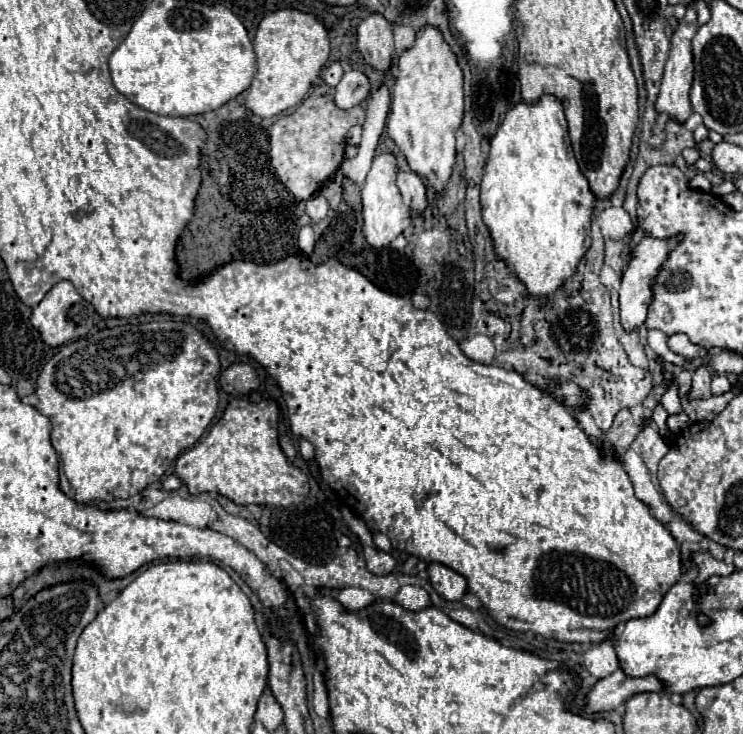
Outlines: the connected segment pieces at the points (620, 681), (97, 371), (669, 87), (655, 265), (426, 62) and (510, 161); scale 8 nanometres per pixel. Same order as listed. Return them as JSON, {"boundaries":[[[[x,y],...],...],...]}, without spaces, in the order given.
{"boundaries":[[[[622,669],[614,671],[612,675],[600,679],[594,689],[588,695],[588,713],[598,713],[598,711],[610,711],[626,703],[632,695],[644,693],[644,691],[664,691],[664,683],[656,675],[646,675],[646,677],[628,677]]],[[[184,321],[102,329],[62,347],[36,379],[36,409],[52,423],[52,445],[62,461],[60,489],[76,503],[128,499],[156,483],[180,451],[192,447],[218,409],[220,359],[214,345]]],[[[690,5],[686,9],[686,15],[680,21],[678,29],[672,35],[670,57],[666,61],[666,69],[664,69],[664,77],[662,77],[662,85],[660,85],[660,95],[658,95],[658,101],[656,101],[656,111],[658,113],[668,113],[676,121],[680,121],[680,123],[692,113],[692,107],[690,107],[690,89],[692,89],[692,77],[694,77],[694,63],[692,63],[692,43],[690,41],[696,35],[698,27],[700,25],[696,21],[696,11]]],[[[682,233],[672,235],[668,239],[644,237],[638,245],[632,247],[628,265],[626,265],[624,275],[622,275],[622,281],[620,281],[620,321],[622,321],[624,329],[632,331],[632,329],[636,329],[638,325],[642,325],[646,321],[648,305],[652,301],[652,285],[654,285],[654,279],[656,279],[658,271],[662,269],[662,265],[666,263],[668,255],[676,249],[676,245],[680,241],[682,241]]],[[[428,25],[416,35],[416,45],[404,51],[398,59],[398,75],[392,89],[386,133],[406,155],[410,169],[426,179],[436,193],[442,193],[450,179],[456,157],[456,131],[462,125],[462,117],[462,71],[456,55],[450,51],[438,29]]],[[[544,95],[532,105],[524,101],[514,105],[490,141],[490,157],[480,189],[480,207],[482,221],[494,241],[494,253],[526,287],[530,297],[540,299],[554,295],[554,291],[558,291],[564,281],[576,273],[578,261],[590,249],[590,221],[594,201],[596,197],[580,173],[574,151],[570,147],[562,103],[552,95]]]]}

